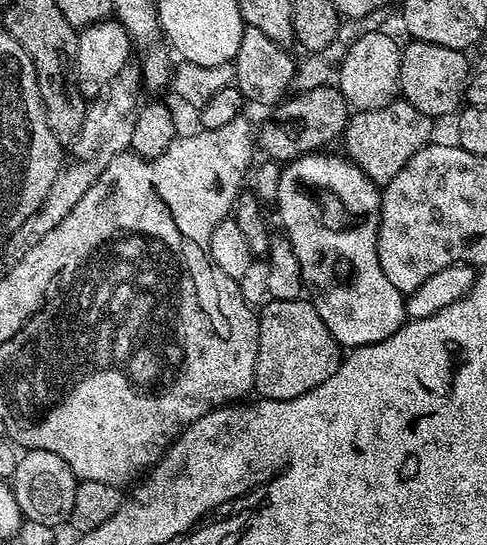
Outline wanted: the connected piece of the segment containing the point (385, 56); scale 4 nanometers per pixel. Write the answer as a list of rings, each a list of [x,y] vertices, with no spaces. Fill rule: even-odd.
[[[370,30],[366,36],[354,41],[342,61],[338,72],[338,86],[346,97],[349,108],[356,111],[377,111],[390,105],[400,95],[400,53],[401,44],[391,39],[387,30]]]

